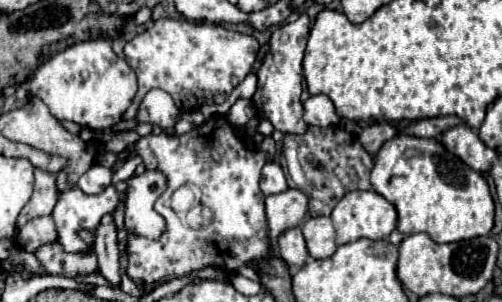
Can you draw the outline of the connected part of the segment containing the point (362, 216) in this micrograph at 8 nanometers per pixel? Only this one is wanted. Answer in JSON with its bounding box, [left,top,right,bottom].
[331,191,397,245]

